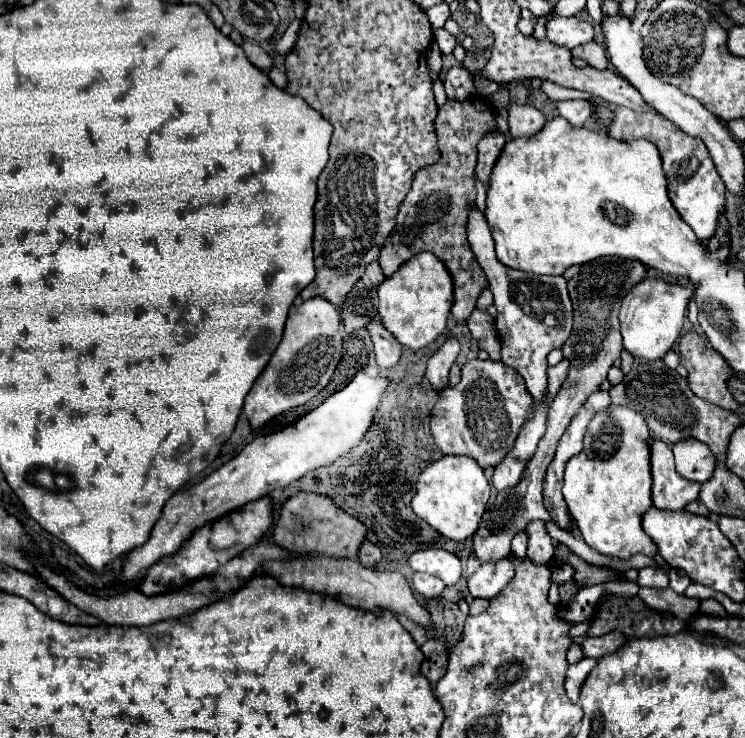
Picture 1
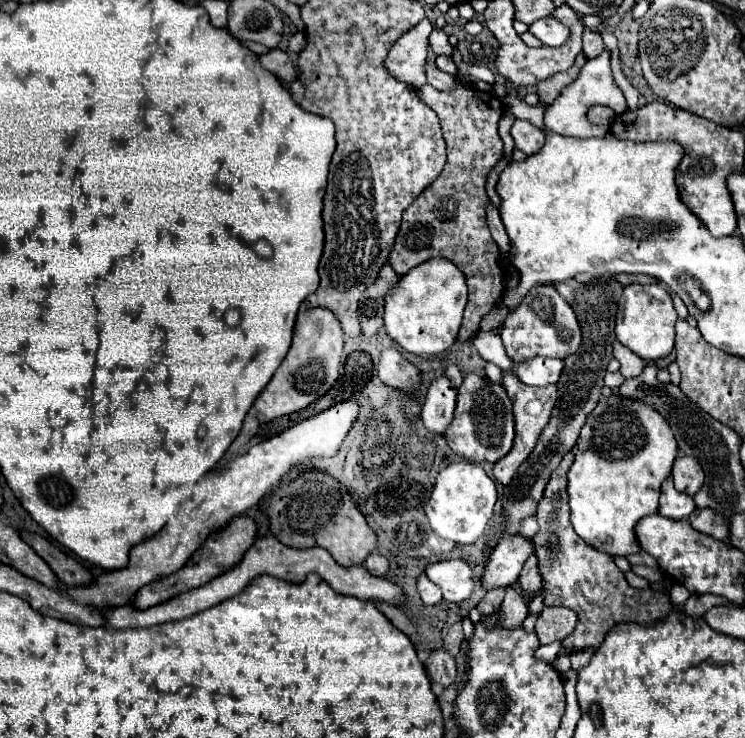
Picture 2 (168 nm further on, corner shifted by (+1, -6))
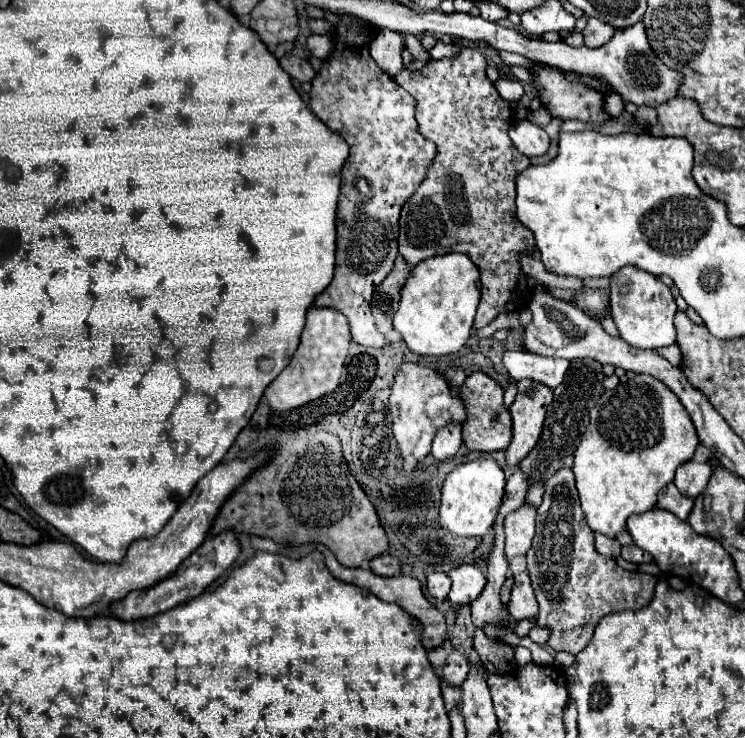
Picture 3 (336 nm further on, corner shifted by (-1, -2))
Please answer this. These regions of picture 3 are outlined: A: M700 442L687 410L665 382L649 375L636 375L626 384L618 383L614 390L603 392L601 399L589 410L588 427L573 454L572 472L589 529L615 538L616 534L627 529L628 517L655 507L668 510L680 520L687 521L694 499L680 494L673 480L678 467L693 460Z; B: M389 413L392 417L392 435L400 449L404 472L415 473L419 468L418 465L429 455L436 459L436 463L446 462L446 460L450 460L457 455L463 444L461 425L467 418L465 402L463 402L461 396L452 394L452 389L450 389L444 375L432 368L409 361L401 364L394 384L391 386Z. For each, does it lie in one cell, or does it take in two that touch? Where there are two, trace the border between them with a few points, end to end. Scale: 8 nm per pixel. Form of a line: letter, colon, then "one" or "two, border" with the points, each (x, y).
A: two, border (672, 483), (668, 483), (656, 495), (656, 506)
B: two, border (460, 425), (448, 423), (442, 427), (433, 437), (430, 448), (431, 454)

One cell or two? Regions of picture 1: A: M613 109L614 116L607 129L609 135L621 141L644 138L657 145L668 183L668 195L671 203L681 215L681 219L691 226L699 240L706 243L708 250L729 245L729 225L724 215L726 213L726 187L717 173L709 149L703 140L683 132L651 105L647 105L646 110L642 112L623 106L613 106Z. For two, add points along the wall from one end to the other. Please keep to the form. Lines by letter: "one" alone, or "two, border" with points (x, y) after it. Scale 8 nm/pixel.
A: two, border (723, 214), (719, 218), (713, 237), (705, 242)

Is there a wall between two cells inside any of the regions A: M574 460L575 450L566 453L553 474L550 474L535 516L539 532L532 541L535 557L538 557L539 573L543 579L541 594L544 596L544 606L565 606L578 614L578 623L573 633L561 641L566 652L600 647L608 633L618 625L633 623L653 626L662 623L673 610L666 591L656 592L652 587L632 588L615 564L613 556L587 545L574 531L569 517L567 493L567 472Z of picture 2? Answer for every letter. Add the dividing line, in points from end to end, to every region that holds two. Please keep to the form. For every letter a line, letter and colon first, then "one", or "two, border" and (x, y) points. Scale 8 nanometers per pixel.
A: one

